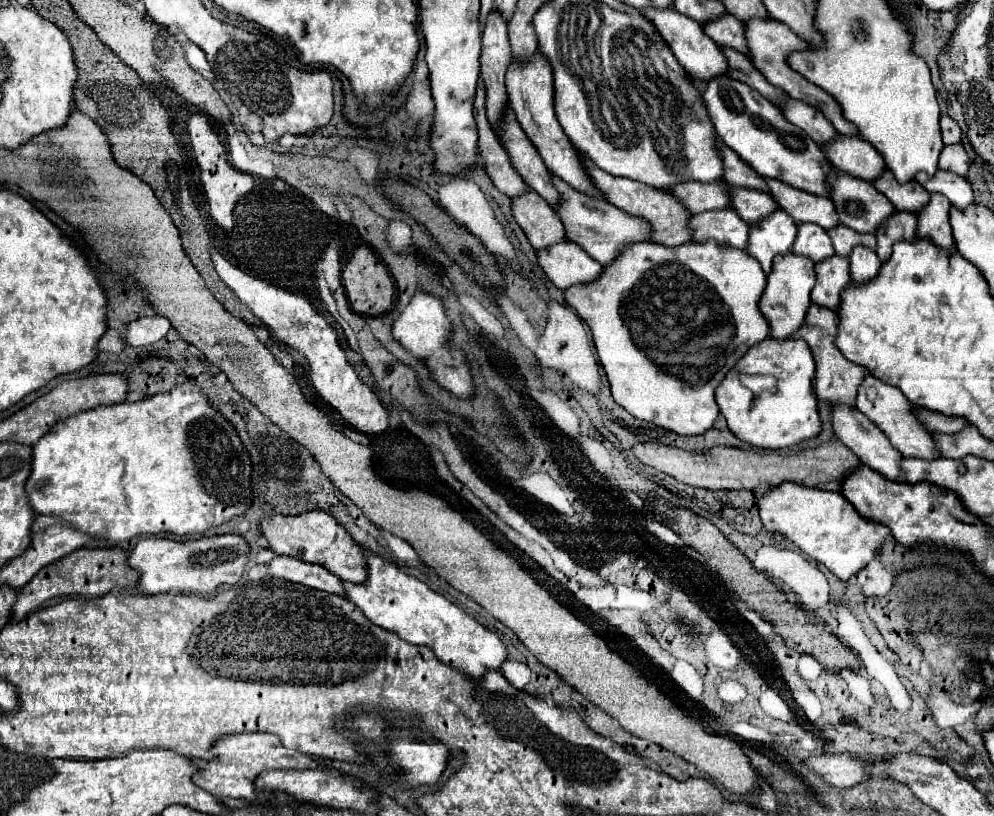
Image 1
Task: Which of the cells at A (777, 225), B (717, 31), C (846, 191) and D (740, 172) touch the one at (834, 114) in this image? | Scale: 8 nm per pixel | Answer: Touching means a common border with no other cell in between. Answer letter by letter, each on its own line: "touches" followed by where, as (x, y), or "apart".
A: apart
B: touches (746, 40)
C: apart
D: apart

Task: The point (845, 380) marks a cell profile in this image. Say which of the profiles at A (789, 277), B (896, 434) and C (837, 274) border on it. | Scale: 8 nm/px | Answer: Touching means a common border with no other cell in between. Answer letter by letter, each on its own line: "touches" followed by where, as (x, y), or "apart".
A: touches (805, 320)
B: touches (857, 391)
C: touches (824, 307)

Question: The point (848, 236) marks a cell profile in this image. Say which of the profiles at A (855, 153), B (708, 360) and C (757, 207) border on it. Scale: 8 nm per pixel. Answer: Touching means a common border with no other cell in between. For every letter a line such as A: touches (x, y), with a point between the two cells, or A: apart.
A: apart
B: apart
C: apart

